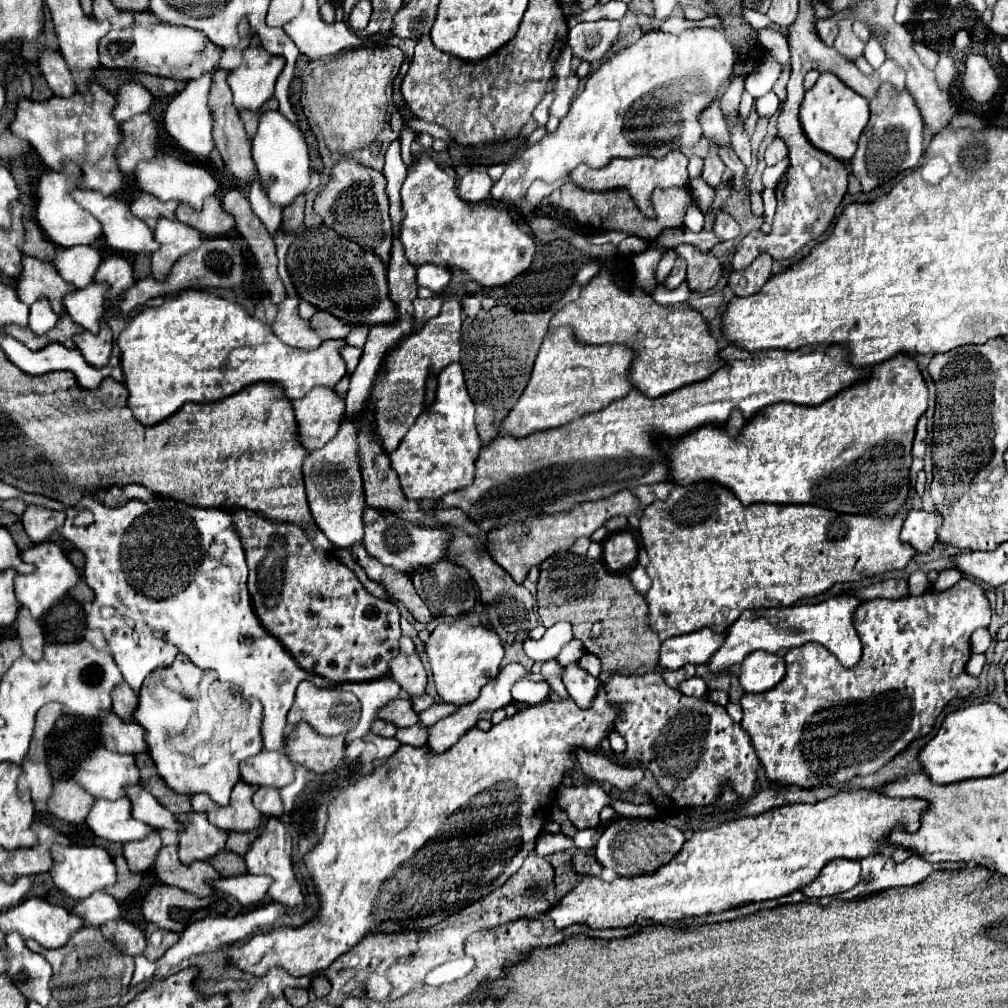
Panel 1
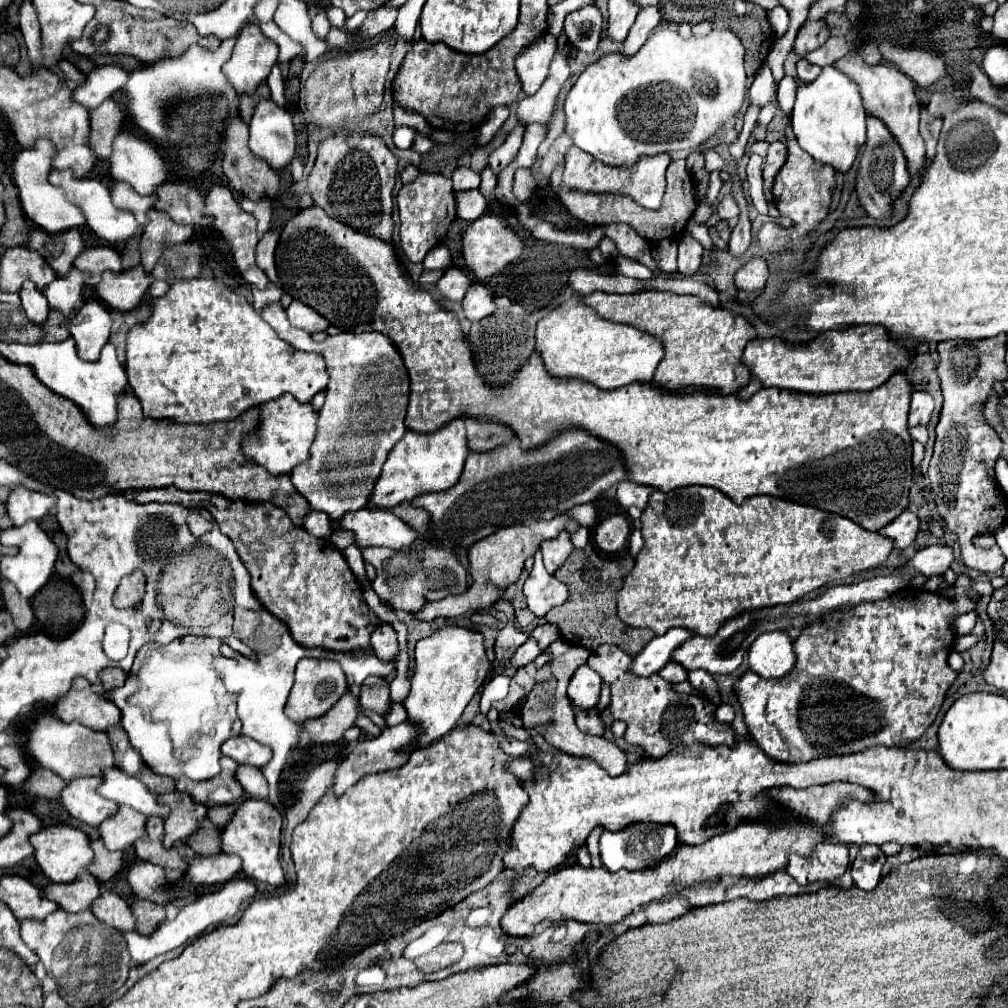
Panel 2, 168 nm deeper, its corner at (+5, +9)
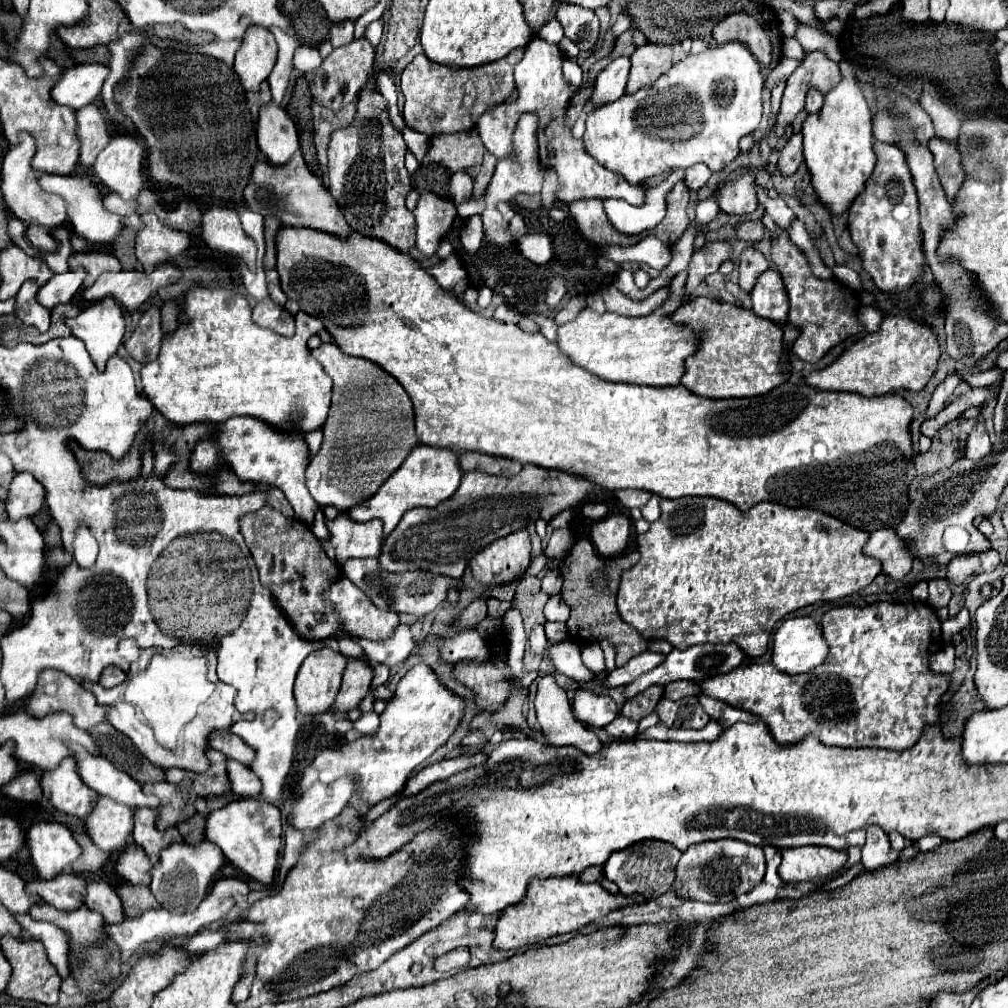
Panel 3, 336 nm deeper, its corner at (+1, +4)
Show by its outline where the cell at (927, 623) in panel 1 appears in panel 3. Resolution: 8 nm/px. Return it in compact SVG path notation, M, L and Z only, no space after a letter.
M877 601L865 607L833 607L821 619L823 639L829 643L825 663L797 677L781 675L769 663L743 663L731 673L705 679L701 691L737 709L753 713L769 727L777 745L793 745L813 735L829 747L883 747L909 749L939 719L943 693L949 689L951 675L935 673L929 667L931 655L943 649L941 621L937 611L925 601Z

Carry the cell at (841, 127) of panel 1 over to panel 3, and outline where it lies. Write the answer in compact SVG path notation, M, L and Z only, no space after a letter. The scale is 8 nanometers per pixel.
M839 61L841 81L837 87L823 95L823 107L819 113L809 113L803 121L803 153L807 169L811 173L811 185L819 195L819 201L829 207L831 213L843 213L851 201L863 191L865 179L875 167L873 153L873 125L871 111L863 97L863 91L855 77L855 65Z

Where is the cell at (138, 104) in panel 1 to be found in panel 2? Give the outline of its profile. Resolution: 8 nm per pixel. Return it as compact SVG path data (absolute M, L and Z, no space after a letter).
M115 64L97 66L85 76L85 84L75 88L73 100L85 108L99 106L103 100L119 92L125 86L125 82L127 82L127 70L123 70L121 66Z

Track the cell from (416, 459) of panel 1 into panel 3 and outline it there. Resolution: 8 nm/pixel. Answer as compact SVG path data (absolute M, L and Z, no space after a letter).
M417 445L413 447L411 455L403 461L403 465L379 487L379 491L371 499L349 509L349 517L357 521L381 519L385 535L389 535L397 527L405 511L413 507L437 507L457 491L459 483L461 483L461 467L457 451L447 447L441 449L441 447Z

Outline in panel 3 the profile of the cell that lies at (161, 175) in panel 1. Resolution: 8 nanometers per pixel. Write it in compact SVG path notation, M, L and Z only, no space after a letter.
M119 135L109 141L109 145L97 157L93 169L95 175L111 191L119 193L121 199L137 199L145 185L143 175L145 147L135 141L135 137Z

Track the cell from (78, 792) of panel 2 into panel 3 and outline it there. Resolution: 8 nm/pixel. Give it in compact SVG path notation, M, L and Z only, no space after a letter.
M65 759L57 771L43 771L41 783L45 797L55 809L77 819L85 819L93 813L99 795L81 781L73 759Z

